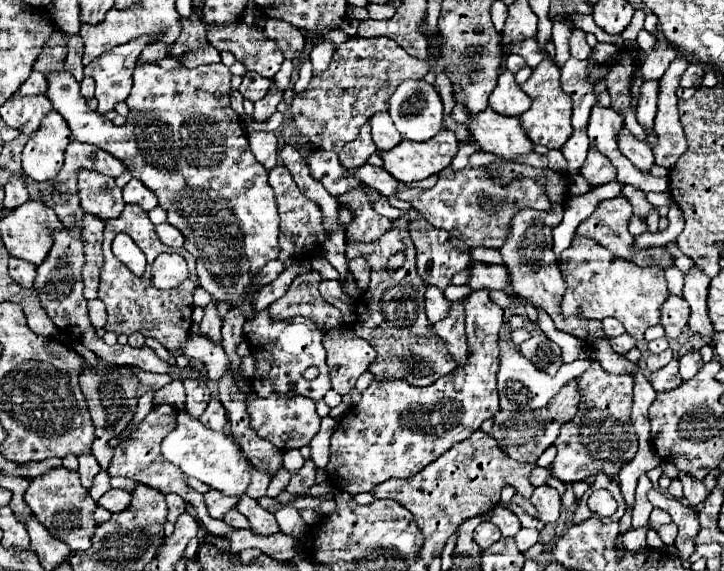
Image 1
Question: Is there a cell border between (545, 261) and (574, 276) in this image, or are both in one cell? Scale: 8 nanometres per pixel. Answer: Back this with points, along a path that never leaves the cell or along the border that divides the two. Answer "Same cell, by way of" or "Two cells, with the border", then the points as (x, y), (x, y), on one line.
Two cells, with the border (558, 257), (559, 270), (563, 275), (563, 280), (566, 282), (566, 292), (561, 300), (563, 316), (578, 316), (602, 321)

